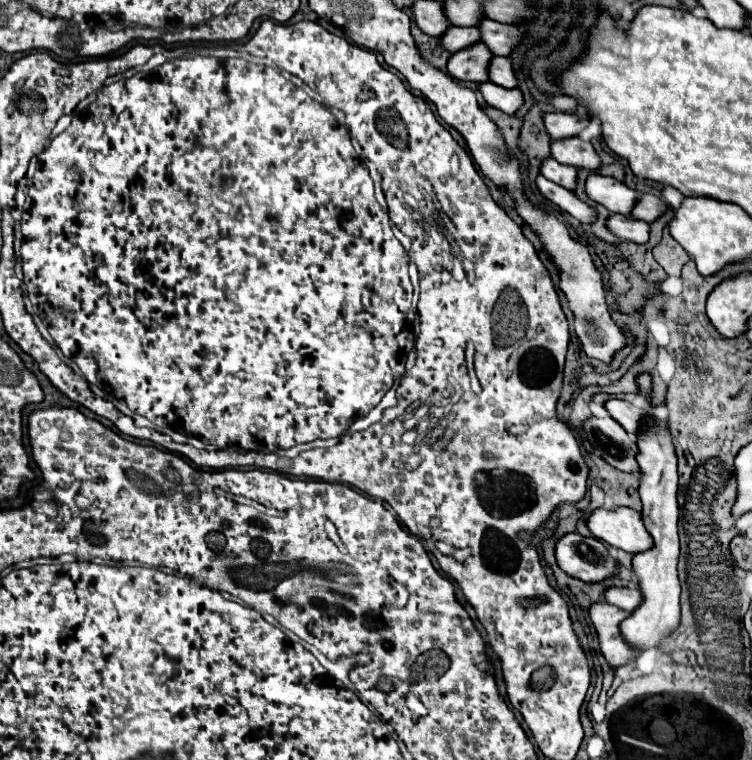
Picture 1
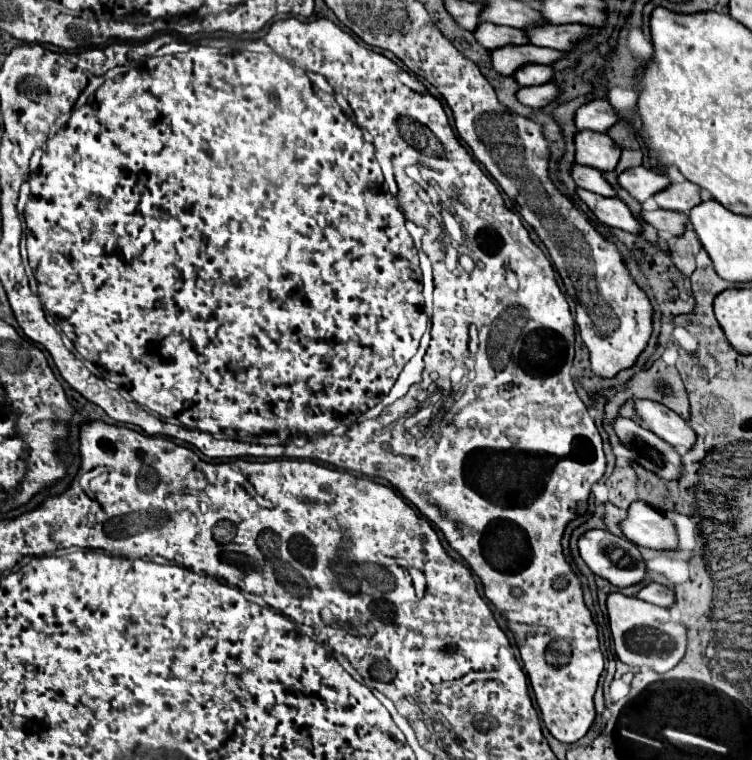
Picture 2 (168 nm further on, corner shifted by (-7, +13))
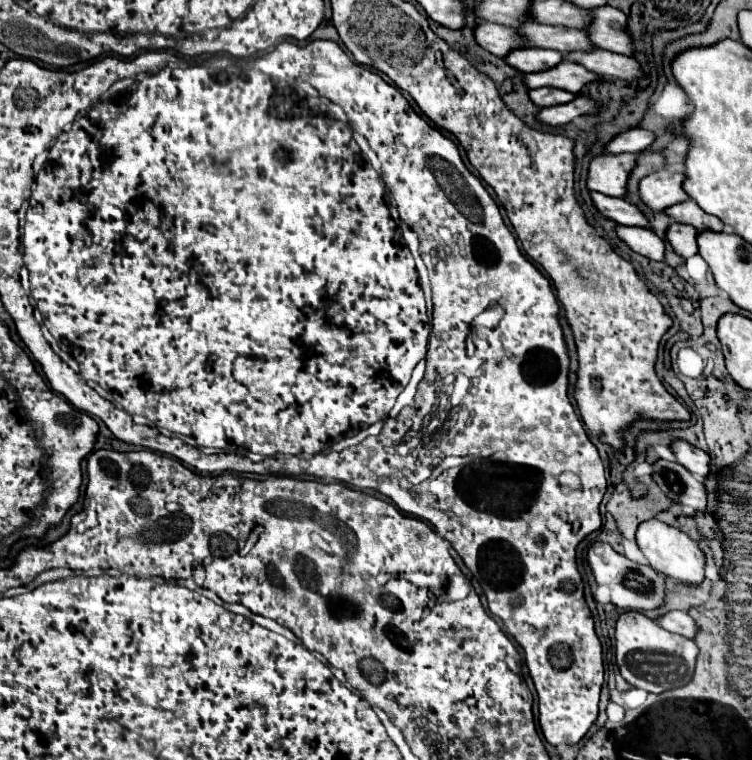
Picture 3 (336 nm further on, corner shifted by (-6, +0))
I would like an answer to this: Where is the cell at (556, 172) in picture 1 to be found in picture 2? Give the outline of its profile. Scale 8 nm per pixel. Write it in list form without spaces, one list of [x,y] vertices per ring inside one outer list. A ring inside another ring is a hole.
[[[575,164],[573,166],[573,180],[577,182],[579,188],[583,190],[589,190],[589,192],[595,192],[599,196],[607,196],[607,198],[613,198],[617,196],[617,192],[613,190],[613,186],[603,178],[603,174],[595,168],[589,168],[589,166],[579,166]]]

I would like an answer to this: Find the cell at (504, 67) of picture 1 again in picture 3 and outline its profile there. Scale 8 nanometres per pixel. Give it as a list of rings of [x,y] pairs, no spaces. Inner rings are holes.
[[[540,87],[540,89],[532,89],[530,91],[530,99],[538,107],[560,105],[560,103],[566,103],[566,101],[570,101],[574,97],[576,97],[574,93],[568,93],[564,89],[556,89],[556,87]]]

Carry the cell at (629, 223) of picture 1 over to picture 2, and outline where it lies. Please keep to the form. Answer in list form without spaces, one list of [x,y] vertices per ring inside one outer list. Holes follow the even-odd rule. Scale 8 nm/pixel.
[[[643,210],[643,220],[651,226],[655,226],[659,232],[665,232],[665,234],[671,234],[671,236],[683,236],[685,232],[685,226],[689,222],[687,214],[683,212],[673,212],[673,210],[653,210],[653,212],[647,212]]]

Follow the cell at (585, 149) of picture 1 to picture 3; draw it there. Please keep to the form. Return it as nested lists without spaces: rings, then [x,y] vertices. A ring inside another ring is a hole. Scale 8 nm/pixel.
[[[602,153],[592,157],[588,167],[588,179],[586,179],[588,189],[612,197],[624,197],[626,179],[634,163],[636,163],[634,153],[622,153],[622,155]]]

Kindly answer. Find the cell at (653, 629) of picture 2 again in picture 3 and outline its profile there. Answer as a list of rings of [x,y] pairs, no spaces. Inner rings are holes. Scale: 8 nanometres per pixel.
[[[626,611],[616,621],[616,663],[622,677],[648,693],[662,693],[686,685],[694,673],[698,647],[692,639],[674,635],[658,627],[656,621],[648,619],[638,611]]]

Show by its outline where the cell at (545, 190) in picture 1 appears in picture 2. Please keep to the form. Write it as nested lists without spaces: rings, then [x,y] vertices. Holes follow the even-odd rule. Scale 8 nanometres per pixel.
[[[579,188],[577,194],[603,224],[613,226],[613,228],[621,228],[621,230],[631,232],[631,234],[641,234],[643,232],[641,222],[631,214],[631,210],[627,208],[627,204],[623,200],[603,198],[603,196],[587,192],[583,188]]]

